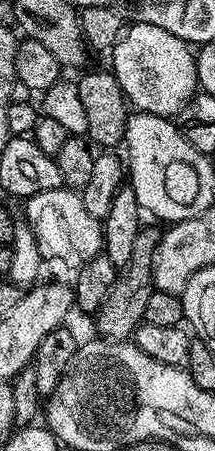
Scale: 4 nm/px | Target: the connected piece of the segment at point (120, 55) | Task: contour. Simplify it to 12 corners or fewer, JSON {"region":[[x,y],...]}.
{"region":[[131,23],[109,67],[135,111],[174,117],[197,94],[187,40]]}

